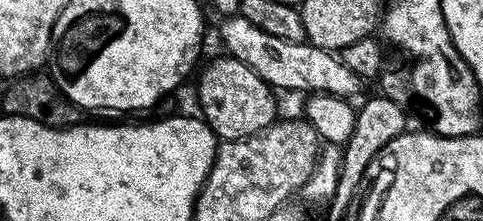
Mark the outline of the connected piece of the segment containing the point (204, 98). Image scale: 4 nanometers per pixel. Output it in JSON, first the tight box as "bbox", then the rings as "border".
{"bbox":[196,54,277,141],"border":[[[221,54],[221,59],[212,59],[204,67],[200,80],[196,83],[196,99],[200,102],[199,114],[209,123],[217,140],[231,141],[245,139],[265,131],[277,122],[277,92],[250,65],[238,61],[230,54]]]}

